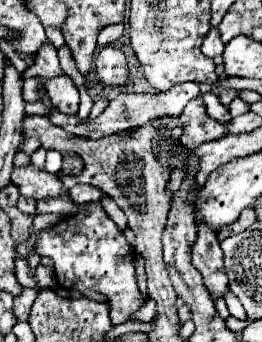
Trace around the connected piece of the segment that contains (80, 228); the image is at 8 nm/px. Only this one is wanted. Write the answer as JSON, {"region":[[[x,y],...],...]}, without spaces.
{"region":[[[98,203],[84,205],[78,215],[70,215],[54,227],[40,231],[34,243],[34,251],[54,261],[54,271],[62,287],[76,291],[96,289],[104,293],[110,305],[112,325],[126,323],[130,315],[144,305],[142,293],[136,285],[134,249],[122,235],[120,227],[106,215],[102,205]]]}

